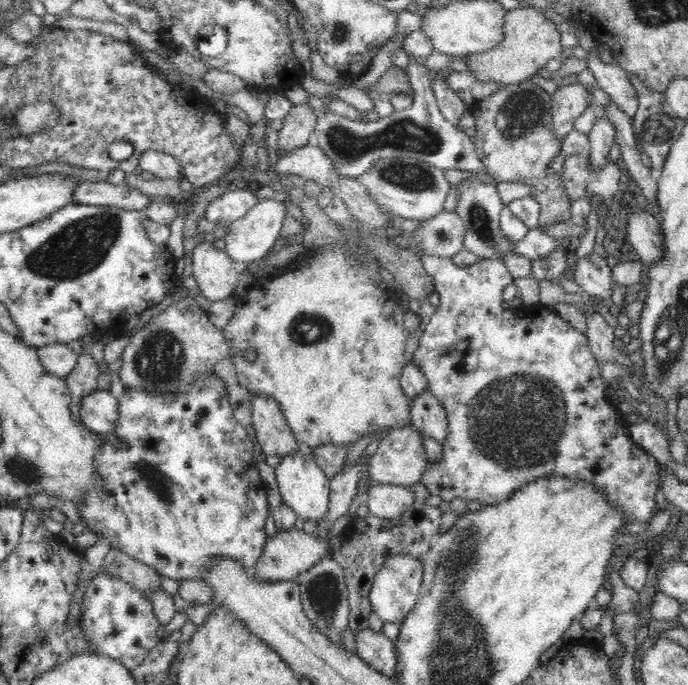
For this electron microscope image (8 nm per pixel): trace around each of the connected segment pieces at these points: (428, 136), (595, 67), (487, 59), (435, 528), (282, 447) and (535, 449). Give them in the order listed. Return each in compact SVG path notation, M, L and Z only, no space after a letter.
M410 55L409 59L406 73L416 95L413 106L407 110L394 111L391 116L380 118L377 122L360 122L339 116L338 113L333 114L322 98L311 96L307 101L318 117L314 129L318 146L333 162L335 172L339 176L358 180L366 172L374 170L382 158L396 158L424 161L442 170L488 173L476 152L473 137L468 137L464 130L451 124L442 115L431 86L431 70L422 64L423 58Z
M596 48L588 53L590 55L585 63L588 65L588 70L596 77L595 88L608 93L611 101L616 103L630 119L633 118L639 108L639 97L636 88L630 82L629 74L614 62L604 64Z
M529 6L517 7L504 14L504 40L489 52L480 55L460 56L470 65L471 74L479 82L498 82L503 87L510 84L530 81L538 71L550 67L560 59L563 46L560 42L561 31L540 10Z
M415 499L414 504L406 512L402 512L402 516L384 519L369 512L365 517L351 518L338 536L332 534L329 544L332 550L331 558L345 573L351 609L348 627L352 634L358 634L360 630L370 626L368 618L373 612L369 600L370 590L376 574L383 568L385 561L393 555L423 559L431 550L432 536L439 534L442 513L438 507L429 506L422 499Z
M253 394L251 407L255 440L261 446L263 456L287 456L296 454L299 442L292 434L280 405L271 396Z
M422 255L424 268L435 282L435 291L439 294L440 304L431 316L419 345L413 354L415 362L424 373L427 380L427 388L441 402L454 426L450 428L450 434L443 442L442 460L439 466L428 466L425 483L432 496L439 496L444 501L453 498L464 498L464 500L479 500L483 505L499 503L506 500L513 492L519 491L524 485L544 477L562 476L568 479L580 479L594 483L600 493L606 495L610 503L616 503L620 511L624 511L624 517L630 522L638 521L646 523L658 512L656 501L656 490L660 484L660 466L656 457L646 452L640 445L634 443L630 438L628 426L620 417L620 411L616 411L610 399L606 396L606 384L602 380L602 372L598 359L590 351L587 335L578 332L576 328L569 326L564 318L560 317L556 310L542 303L523 306L518 309L506 309L502 300L502 291L507 284L512 283L515 278L510 274L508 267L503 261L496 258L480 258L474 264L461 267L454 264L451 258L438 257L436 255Z

